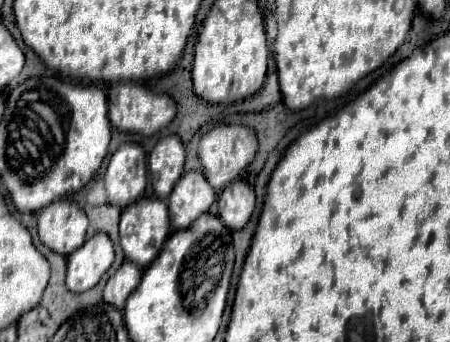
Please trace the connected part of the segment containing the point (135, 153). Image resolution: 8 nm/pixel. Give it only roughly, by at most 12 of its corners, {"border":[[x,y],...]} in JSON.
{"border":[[121,143],[111,155],[107,201],[125,207],[143,197],[143,147]]}

